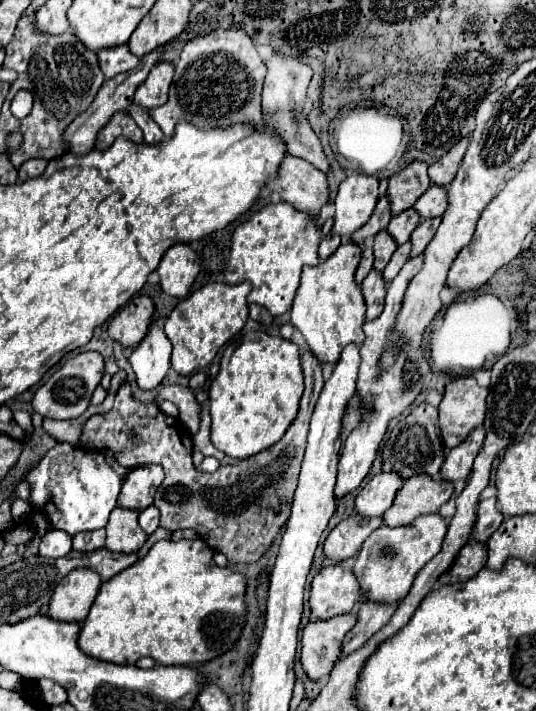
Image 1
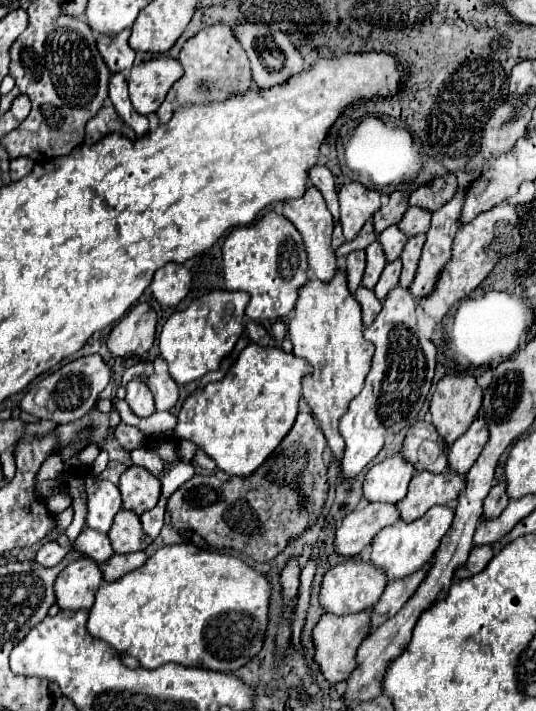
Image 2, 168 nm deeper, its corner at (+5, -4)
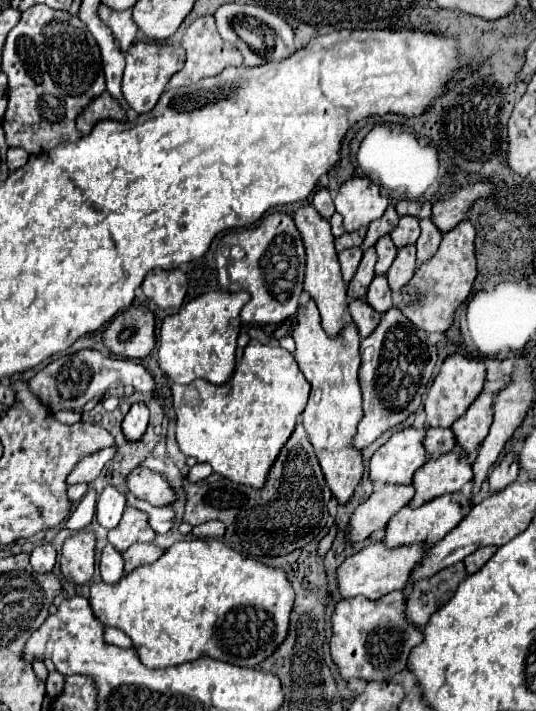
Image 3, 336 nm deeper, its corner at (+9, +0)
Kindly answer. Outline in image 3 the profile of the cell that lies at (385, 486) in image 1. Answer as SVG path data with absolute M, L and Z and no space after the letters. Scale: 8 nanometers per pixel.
M402 428L390 436L390 440L372 456L370 460L370 478L374 484L410 484L412 476L418 468L426 464L426 448L424 448L426 428Z

